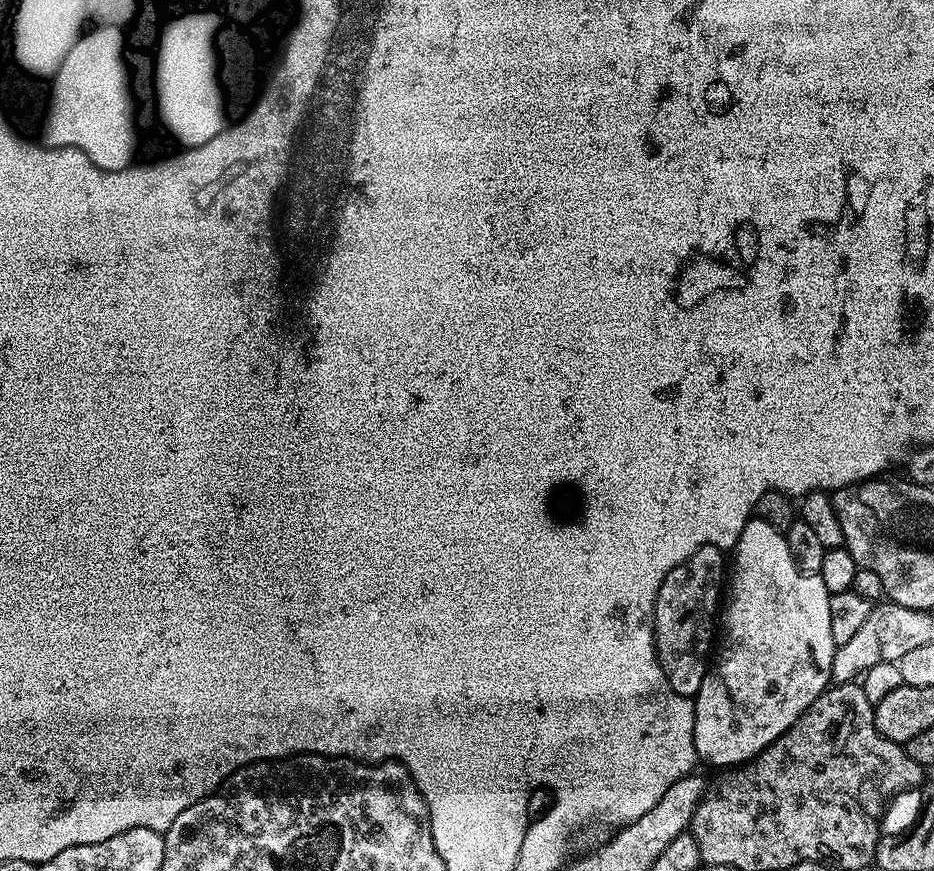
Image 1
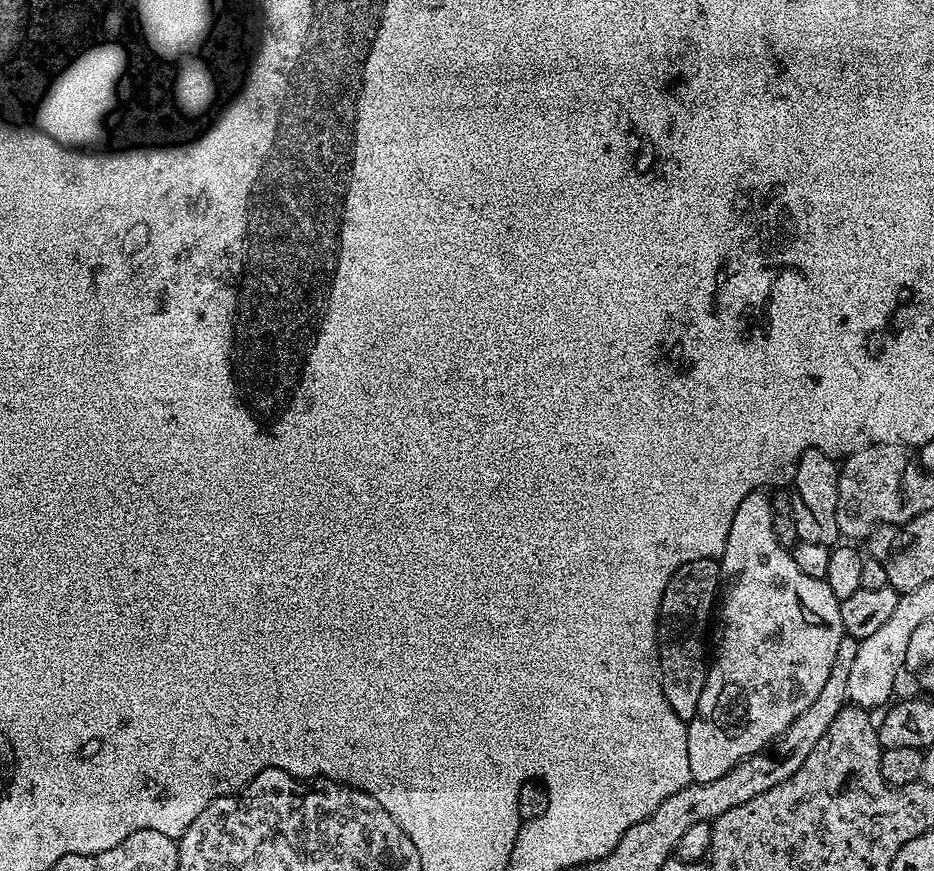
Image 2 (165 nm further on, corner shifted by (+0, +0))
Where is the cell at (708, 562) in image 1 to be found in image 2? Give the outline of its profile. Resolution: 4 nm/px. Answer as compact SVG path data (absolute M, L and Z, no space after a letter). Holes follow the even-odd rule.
M700 556L696 560L688 560L670 578L666 586L666 594L662 594L660 621L656 623L656 640L660 645L660 674L670 706L678 718L685 722L692 720L698 710L698 698L702 698L704 683L708 680L709 661L704 660L704 635L708 632L708 619L714 616L718 604L718 593L722 588L722 573L719 563L711 556Z

